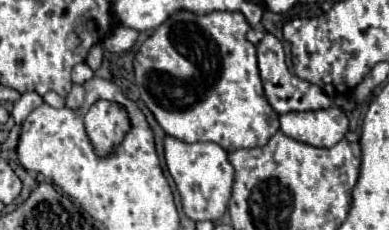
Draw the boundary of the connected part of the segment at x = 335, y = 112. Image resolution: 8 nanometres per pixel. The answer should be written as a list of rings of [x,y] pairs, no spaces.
[[[337,106],[309,112],[287,112],[281,116],[281,132],[293,140],[331,148],[349,130],[345,112]]]

